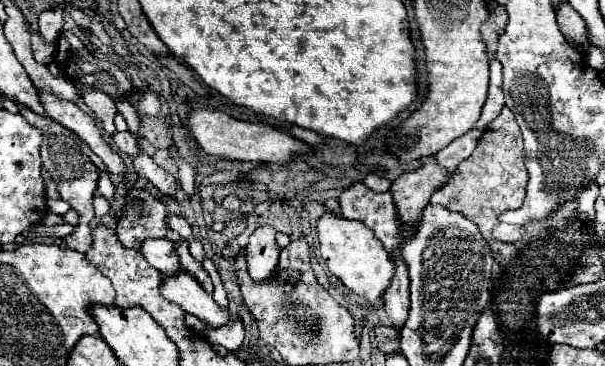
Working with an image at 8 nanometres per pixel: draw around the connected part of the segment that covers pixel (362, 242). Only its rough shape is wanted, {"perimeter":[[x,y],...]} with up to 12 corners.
{"perimeter":[[324,214],[320,256],[350,292],[384,298],[396,264],[364,224]]}

